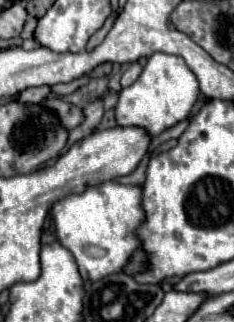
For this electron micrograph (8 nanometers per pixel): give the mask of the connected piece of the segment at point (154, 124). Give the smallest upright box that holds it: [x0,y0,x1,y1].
[116,52,198,136]

